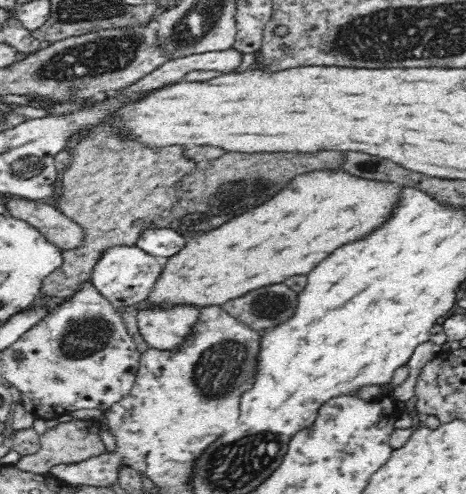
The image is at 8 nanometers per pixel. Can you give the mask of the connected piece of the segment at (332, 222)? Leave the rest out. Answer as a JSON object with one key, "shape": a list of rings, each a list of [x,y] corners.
{"shape":[[[310,172],[310,174],[302,174],[302,176],[294,178],[294,182],[290,182],[290,186],[286,190],[278,192],[272,200],[267,199],[265,203],[262,203],[262,206],[253,207],[250,209],[250,212],[246,211],[230,219],[230,222],[222,223],[222,226],[206,234],[192,238],[183,250],[180,250],[180,252],[167,259],[163,259],[163,270],[154,287],[150,290],[150,294],[148,294],[148,304],[151,306],[148,310],[172,310],[185,308],[186,306],[202,310],[210,308],[210,306],[222,306],[228,301],[233,301],[235,298],[244,297],[246,293],[252,293],[253,290],[265,289],[266,286],[285,283],[286,278],[290,278],[290,276],[308,274],[324,258],[328,258],[330,254],[333,254],[338,246],[342,246],[346,242],[352,242],[354,238],[362,238],[363,235],[370,234],[370,230],[374,230],[376,226],[380,226],[386,220],[386,216],[390,215],[391,207],[395,204],[394,198],[398,198],[398,190],[399,186],[398,188],[392,188],[392,184],[374,182],[374,180],[360,180],[360,178],[354,178],[354,176],[346,174],[346,172]]]}

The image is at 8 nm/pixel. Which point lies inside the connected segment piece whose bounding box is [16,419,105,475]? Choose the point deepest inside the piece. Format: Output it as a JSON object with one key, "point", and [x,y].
{"point":[69,443]}

